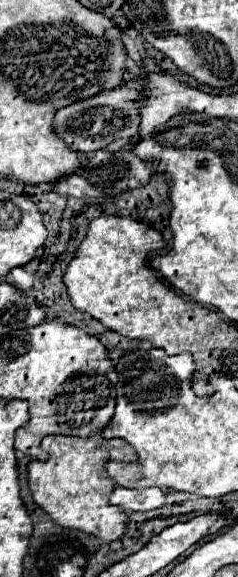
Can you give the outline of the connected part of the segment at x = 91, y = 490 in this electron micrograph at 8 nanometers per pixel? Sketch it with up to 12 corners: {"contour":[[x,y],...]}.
{"contour":[[47,436],[29,464],[35,502],[105,542],[127,514],[105,504],[105,464],[135,462],[119,438]]}

